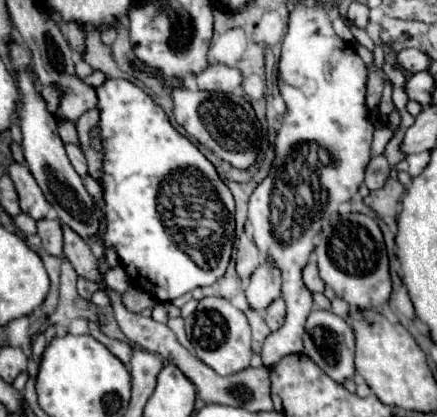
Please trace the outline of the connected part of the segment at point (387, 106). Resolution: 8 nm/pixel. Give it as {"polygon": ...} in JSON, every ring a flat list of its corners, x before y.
{"polygon":[[385,79,383,99,381,99,381,103,379,103,379,111,381,111,383,115,389,115,393,109,395,109,395,105,393,105,393,101,391,101,391,83]]}

